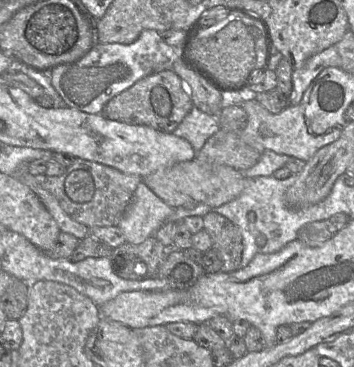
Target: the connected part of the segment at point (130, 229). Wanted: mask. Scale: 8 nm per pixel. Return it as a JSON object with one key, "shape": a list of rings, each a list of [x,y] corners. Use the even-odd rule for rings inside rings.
{"shape":[[[141,181],[118,227],[127,243],[140,244],[154,236],[164,223],[172,219],[173,213],[174,208],[167,205]]]}

